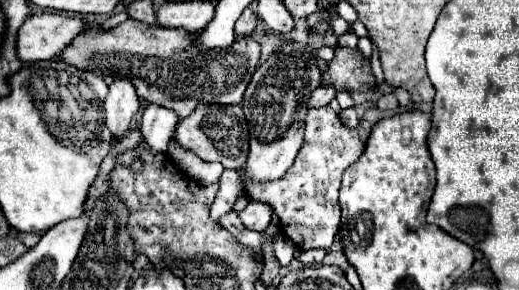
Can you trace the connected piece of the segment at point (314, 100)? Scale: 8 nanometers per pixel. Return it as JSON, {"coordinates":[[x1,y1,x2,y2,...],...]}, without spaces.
{"coordinates":[[319,86,315,92,311,92,309,100,307,100,307,108,317,108,317,106,325,106,331,102,331,98,335,98,335,90,333,88,323,88]]}

